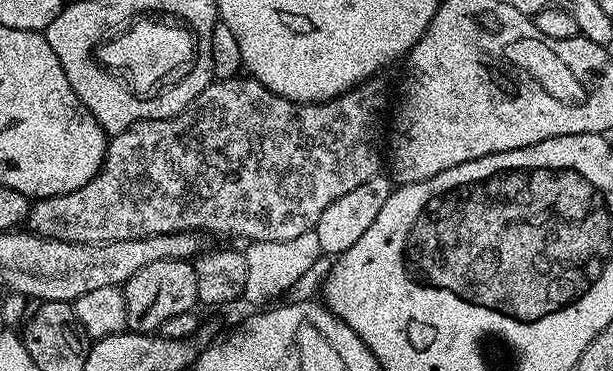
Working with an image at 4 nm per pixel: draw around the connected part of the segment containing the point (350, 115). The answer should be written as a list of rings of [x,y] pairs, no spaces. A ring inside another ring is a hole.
[[[250,77],[215,79],[181,114],[168,119],[142,119],[129,125],[129,129],[110,136],[107,152],[103,154],[103,164],[98,173],[85,185],[81,185],[81,189],[73,189],[73,193],[34,200],[27,215],[26,226],[36,235],[46,239],[70,243],[129,241],[182,231],[212,231],[215,235],[232,235],[235,239],[247,239],[246,241],[257,243],[291,241],[303,233],[314,231],[321,213],[325,213],[325,209],[329,209],[329,205],[333,205],[337,197],[349,193],[349,189],[357,189],[357,185],[369,181],[369,177],[380,174],[381,164],[385,159],[385,132],[389,127],[389,108],[392,103],[392,96],[391,99],[387,96],[387,83],[383,77],[369,78],[353,90],[346,91],[344,95],[326,99],[324,103],[294,103],[265,89],[265,85]]]

